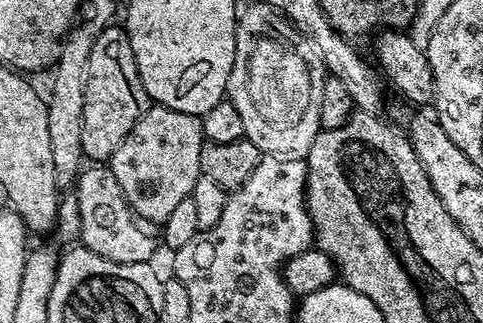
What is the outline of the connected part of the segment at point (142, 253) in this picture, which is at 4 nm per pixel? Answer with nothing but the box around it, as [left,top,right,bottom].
[73,164,151,263]

